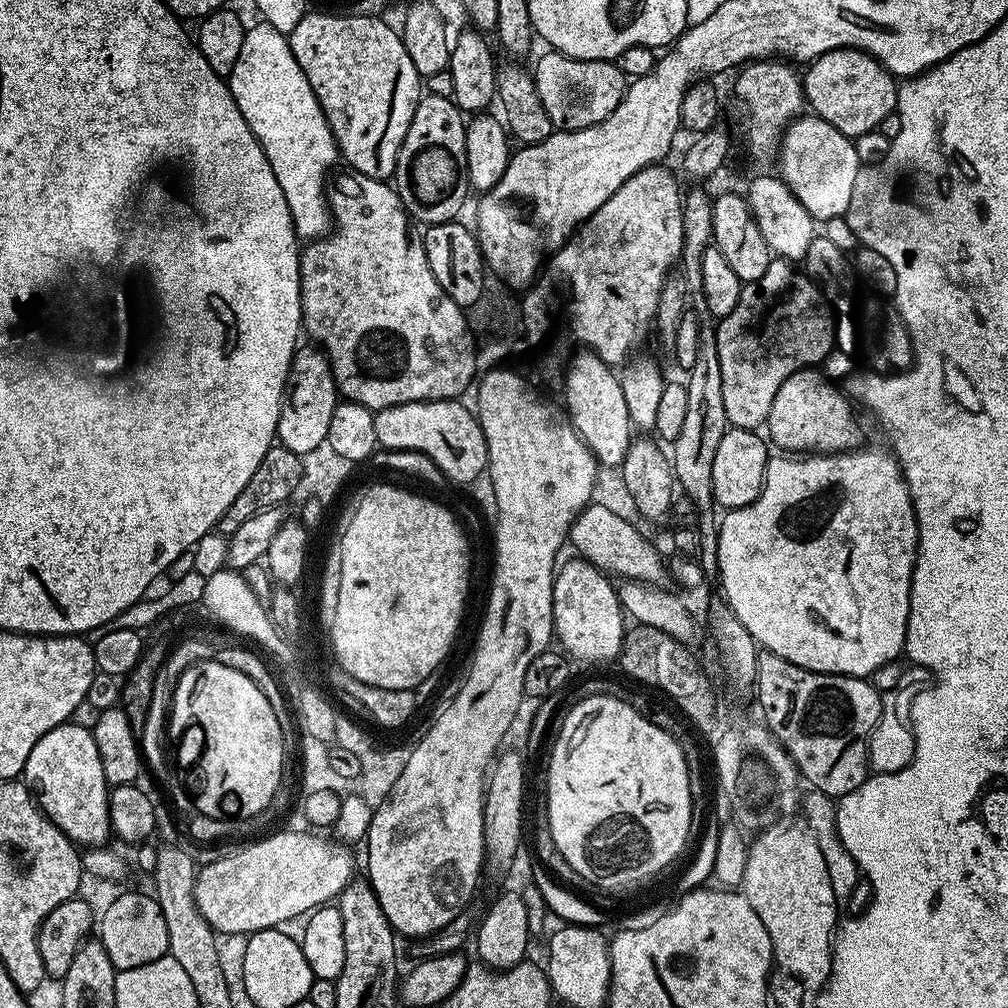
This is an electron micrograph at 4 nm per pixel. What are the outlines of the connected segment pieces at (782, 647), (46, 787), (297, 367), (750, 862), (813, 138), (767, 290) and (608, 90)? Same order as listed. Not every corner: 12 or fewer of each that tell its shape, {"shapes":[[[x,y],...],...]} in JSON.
{"shapes":[[[887,447],[776,454],[723,513],[761,649],[903,653],[916,511]],[[69,722],[30,750],[22,780],[73,844],[113,835],[91,728]],[[297,347],[276,440],[302,457],[338,403],[323,348]],[[815,834],[748,844],[742,894],[779,971],[831,977],[838,927]],[[815,114],[780,141],[780,179],[813,220],[858,192],[855,143]],[[774,258],[715,325],[731,427],[813,363],[815,283]],[[548,50],[534,67],[553,129],[577,132],[622,102],[619,63]]]}

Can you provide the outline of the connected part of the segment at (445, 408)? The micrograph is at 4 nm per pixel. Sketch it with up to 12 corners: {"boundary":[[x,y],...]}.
{"boundary":[[459,399],[379,409],[381,449],[418,452],[448,480],[485,475],[488,447]]}

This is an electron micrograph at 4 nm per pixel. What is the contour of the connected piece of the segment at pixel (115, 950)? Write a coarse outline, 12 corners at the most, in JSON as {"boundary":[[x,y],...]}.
{"boundary":[[124,890],[98,920],[121,972],[169,955],[155,895]]}

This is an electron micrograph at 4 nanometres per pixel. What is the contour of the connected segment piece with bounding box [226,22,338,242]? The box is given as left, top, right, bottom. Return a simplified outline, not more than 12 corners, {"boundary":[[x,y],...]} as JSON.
{"boundary":[[245,31],[226,83],[297,237],[327,236],[338,149],[287,35]]}

